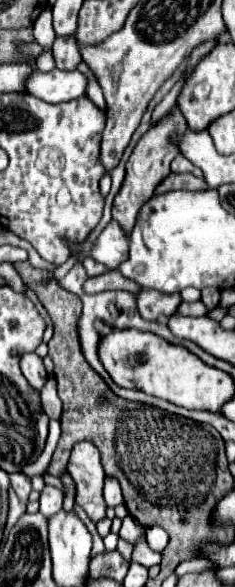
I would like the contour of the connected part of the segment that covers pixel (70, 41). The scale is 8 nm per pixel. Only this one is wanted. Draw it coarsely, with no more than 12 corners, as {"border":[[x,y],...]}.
{"border":[[56,37],[56,67],[72,71],[80,63],[74,37]]}

